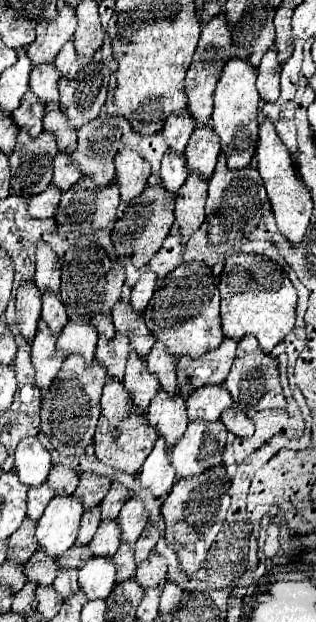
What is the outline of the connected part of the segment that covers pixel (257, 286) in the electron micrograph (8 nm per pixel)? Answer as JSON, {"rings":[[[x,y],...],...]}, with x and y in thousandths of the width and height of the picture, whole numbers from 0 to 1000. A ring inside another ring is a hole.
{"rings":[[[734,408],[715,415],[696,444],[696,505],[709,540],[759,547],[778,537],[804,537],[823,550],[823,559],[854,566],[930,527],[943,473],[892,428],[829,412],[835,408]]]}

